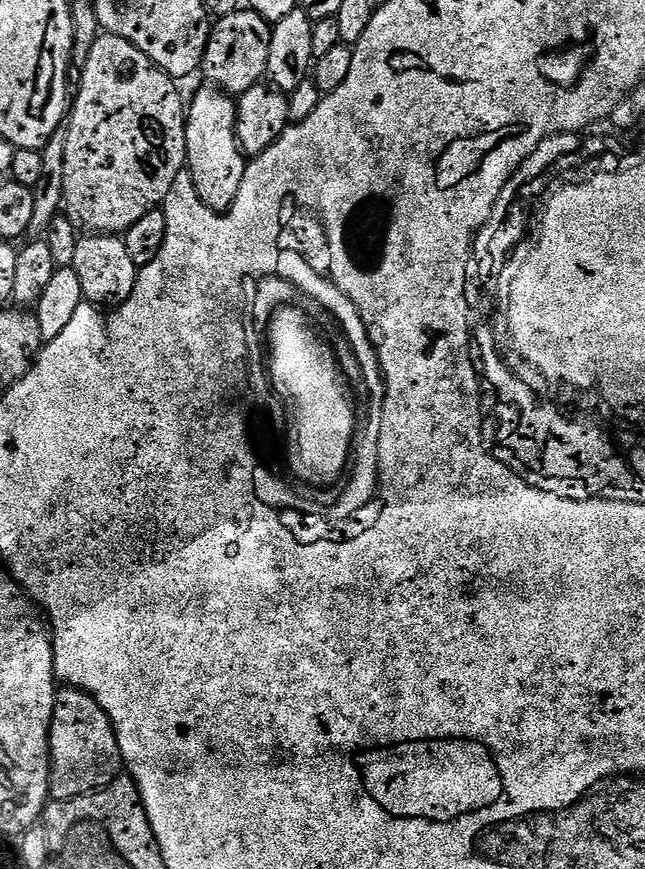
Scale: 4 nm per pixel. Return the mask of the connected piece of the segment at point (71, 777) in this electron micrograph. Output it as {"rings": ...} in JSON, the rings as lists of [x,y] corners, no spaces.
{"rings":[[[65,687],[56,693],[56,705],[48,735],[52,761],[52,800],[69,800],[106,788],[121,775],[120,747],[114,726],[98,702],[79,688]]]}

